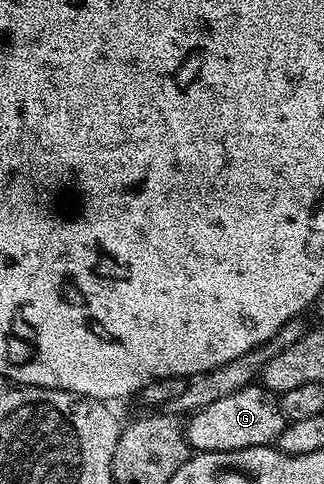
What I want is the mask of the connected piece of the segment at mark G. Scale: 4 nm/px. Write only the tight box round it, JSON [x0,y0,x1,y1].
[185,382,289,452]

